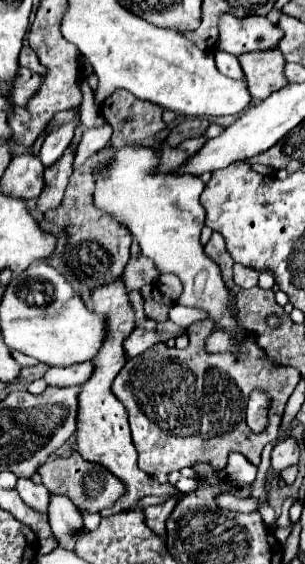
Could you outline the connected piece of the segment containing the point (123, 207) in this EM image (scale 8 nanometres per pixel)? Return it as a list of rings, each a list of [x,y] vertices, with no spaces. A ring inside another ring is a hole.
[[[107,145],[113,155],[109,161],[93,169],[95,175],[95,193],[93,205],[125,225],[131,231],[131,237],[137,239],[143,257],[155,263],[159,275],[175,275],[183,285],[183,293],[177,299],[179,305],[203,309],[207,319],[215,323],[211,335],[205,339],[207,353],[241,353],[243,343],[255,343],[253,335],[245,335],[245,329],[237,321],[235,295],[225,287],[221,279],[219,265],[209,259],[199,241],[201,227],[205,223],[205,209],[199,203],[199,195],[205,185],[199,177],[183,175],[161,175],[155,171],[159,165],[159,147],[145,145],[125,145],[115,147]]]

